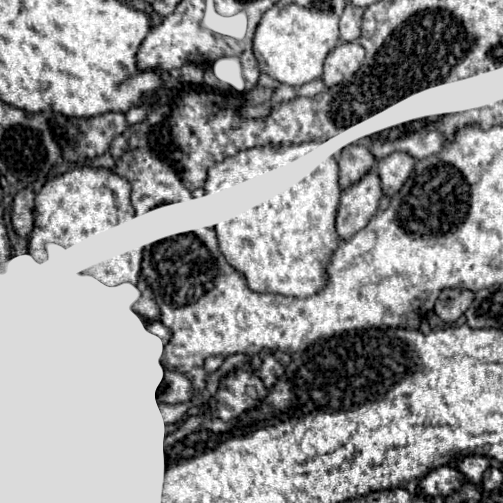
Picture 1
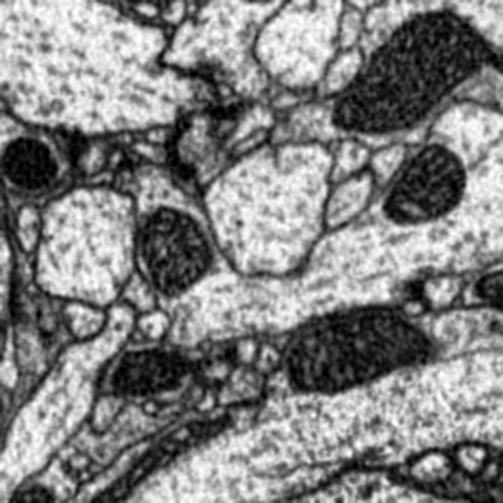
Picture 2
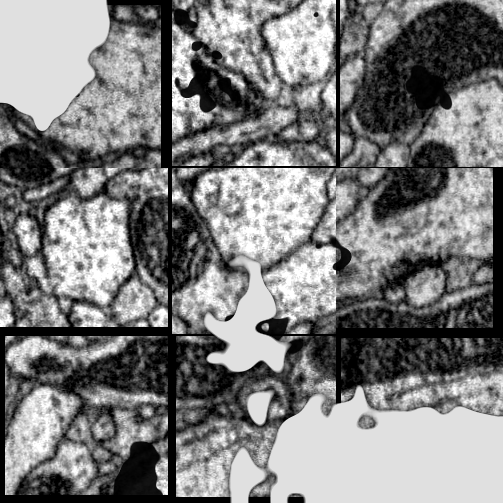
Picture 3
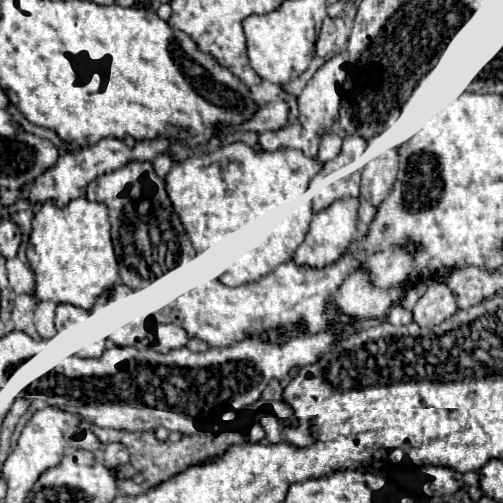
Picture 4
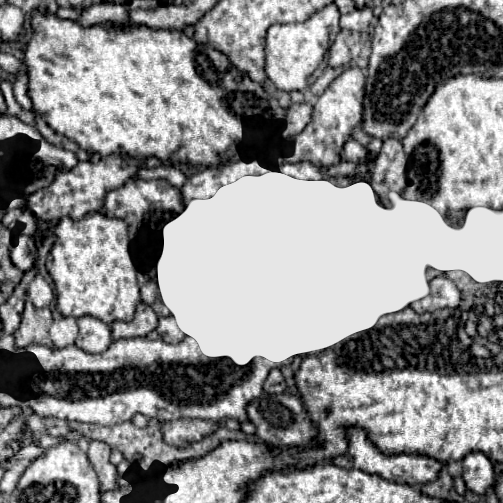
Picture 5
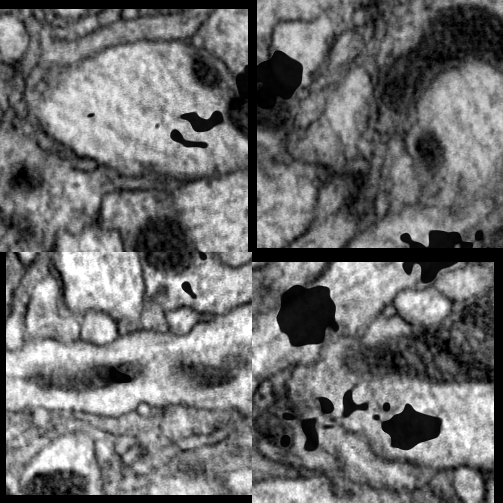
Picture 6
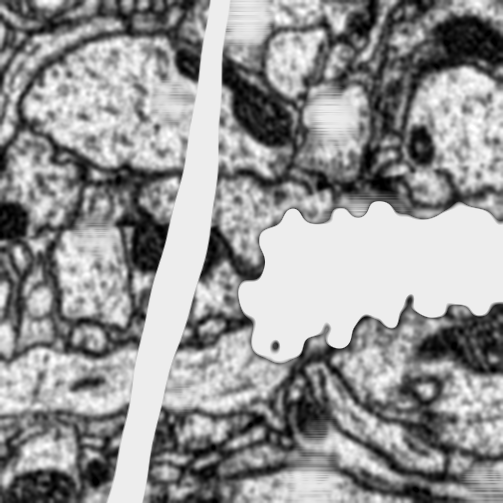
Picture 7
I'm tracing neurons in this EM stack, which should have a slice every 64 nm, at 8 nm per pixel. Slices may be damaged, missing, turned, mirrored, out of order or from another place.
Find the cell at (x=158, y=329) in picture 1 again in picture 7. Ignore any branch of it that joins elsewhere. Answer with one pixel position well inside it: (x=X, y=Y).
(x=208, y=332)

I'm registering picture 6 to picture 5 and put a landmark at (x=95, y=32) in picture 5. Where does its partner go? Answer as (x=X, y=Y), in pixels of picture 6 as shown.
(x=91, y=40)

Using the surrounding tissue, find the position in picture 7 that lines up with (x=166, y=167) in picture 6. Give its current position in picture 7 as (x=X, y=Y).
(x=143, y=159)

